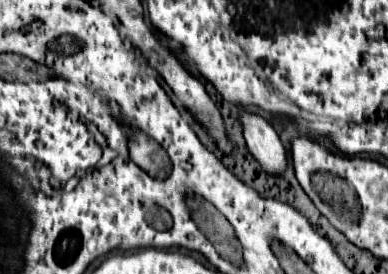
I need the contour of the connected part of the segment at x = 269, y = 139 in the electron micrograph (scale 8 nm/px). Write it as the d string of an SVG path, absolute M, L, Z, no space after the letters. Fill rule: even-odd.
M245 108L239 110L239 122L243 126L247 148L257 158L261 168L267 174L281 174L287 166L287 152L273 126L263 116Z

